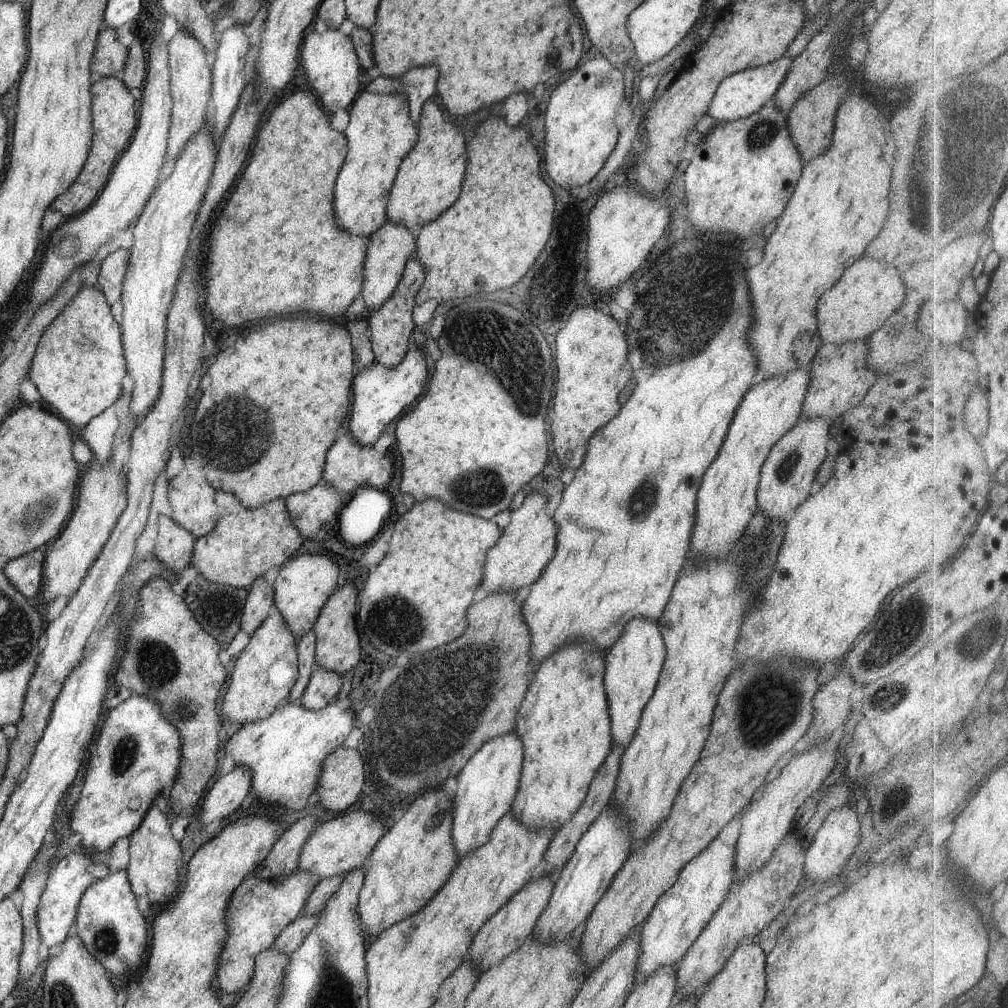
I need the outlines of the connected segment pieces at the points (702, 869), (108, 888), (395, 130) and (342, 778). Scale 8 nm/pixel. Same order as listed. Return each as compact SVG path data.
M719 838L712 840L698 856L694 856L680 872L674 886L658 898L658 902L640 932L640 960L636 970L637 982L649 976L656 968L678 964L694 940L702 934L712 914L726 900L734 881L736 846L729 846Z
M125 870L116 874L110 874L106 878L98 879L96 884L93 884L92 887L86 890L85 896L81 900L81 906L78 908L77 921L77 936L84 942L86 949L105 966L106 972L110 972L110 976L119 974L128 976L130 972L140 968L142 955L146 950L146 942L148 942L148 928L146 928L144 916L138 909L137 898L134 896L134 892L132 892Z
M410 68L398 78L374 79L348 109L350 122L344 131L348 153L334 186L336 224L344 232L370 237L388 219L387 206L402 160L418 141L416 124L426 100L436 96L438 68Z
M341 745L324 760L322 774L320 774L318 788L316 788L315 792L320 798L320 804L326 810L344 812L358 800L366 782L362 755L361 748L350 749Z

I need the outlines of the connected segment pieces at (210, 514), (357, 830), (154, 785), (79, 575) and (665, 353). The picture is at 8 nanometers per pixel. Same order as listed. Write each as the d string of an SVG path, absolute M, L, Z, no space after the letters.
M187 461L186 468L170 478L168 501L171 507L167 512L172 520L196 538L210 534L218 524L219 509L218 504L215 504L215 491L203 480L201 469L194 462Z
M362 810L346 812L334 820L319 823L302 848L297 868L304 872L316 872L316 876L321 879L341 876L344 872L356 870L368 860L372 850L384 836L385 825L386 821L378 818L376 814Z
M132 693L128 700L108 710L103 722L104 726L98 732L100 738L95 742L96 757L90 758L92 768L86 774L80 798L69 814L70 826L75 833L82 834L81 849L86 852L109 851L119 839L129 838L136 832L162 790L174 786L182 760L182 738L178 728L170 724L170 720L166 720L166 716L160 712L158 704L146 696Z
M113 458L108 464L92 463L82 468L82 481L78 484L78 507L70 516L65 531L52 544L52 551L46 554L42 568L42 594L46 604L58 596L70 599L85 581L94 560L98 559L113 533L116 520L127 506L127 483L122 480L123 472L115 468Z
M720 246L714 248L714 258L658 258L658 278L650 282L648 292L640 296L636 306L628 312L624 333L628 340L628 362L632 368L632 379L636 381L636 387L633 390L634 394L631 394L628 402L622 406L620 414L614 416L612 422L598 428L598 431L590 436L586 446L588 452L584 456L586 460L582 468L576 470L574 480L562 491L562 502L552 518L558 528L555 556L530 588L528 598L522 602L522 617L532 638L532 648L530 648L532 664L540 664L552 652L556 652L558 648L566 644L572 644L574 640L586 640L588 644L596 644L600 650L610 650L614 642L618 640L618 636L622 634L622 628L632 618L638 616L638 618L648 618L658 622L658 618L662 616L672 596L672 588L678 580L682 564L689 556L692 528L695 524L696 496L704 472L718 457L736 408L750 390L752 378L757 371L758 360L744 340L750 328L750 298L748 298L748 284L746 284L744 270L746 270L744 264L738 264L732 260L732 248L720 248Z

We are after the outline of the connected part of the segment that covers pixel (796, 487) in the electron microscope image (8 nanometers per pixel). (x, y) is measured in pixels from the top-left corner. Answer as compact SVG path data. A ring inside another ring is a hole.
M800 418L768 452L760 470L757 485L757 510L772 520L785 520L804 500L808 500L820 465L826 460L827 441L831 438L830 424L822 418Z

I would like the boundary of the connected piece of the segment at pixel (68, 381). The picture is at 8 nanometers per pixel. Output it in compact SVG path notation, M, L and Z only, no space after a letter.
M123 249L116 250L104 258L97 285L84 285L70 304L64 306L64 310L44 330L33 357L28 378L36 386L43 405L62 420L69 421L70 426L76 431L85 428L90 420L112 406L122 394L122 379L128 370L122 348L121 328L110 312L108 301L115 304L117 300L121 300L122 284L129 259L129 250Z

